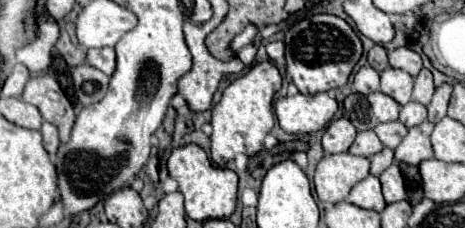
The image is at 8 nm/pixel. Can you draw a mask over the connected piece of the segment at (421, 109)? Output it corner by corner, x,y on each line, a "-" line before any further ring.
410,101
406,105
402,105
400,109
400,123
404,123
406,127
416,127
422,121
426,121
426,107
418,101

